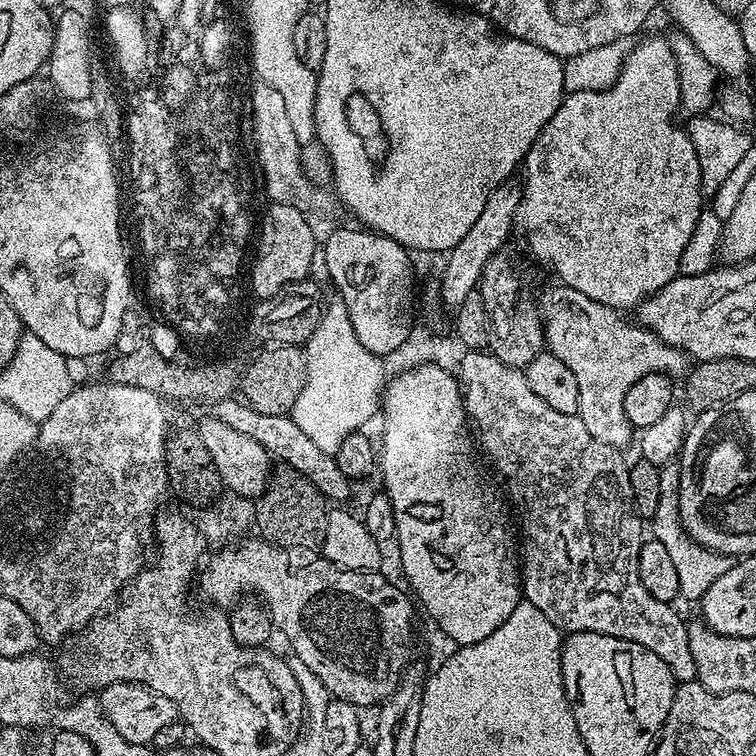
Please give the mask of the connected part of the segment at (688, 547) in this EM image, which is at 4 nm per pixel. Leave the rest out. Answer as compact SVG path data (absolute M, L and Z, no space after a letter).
M679 463L663 465L660 468L660 481L662 490L658 498L658 510L654 510L650 521L650 532L658 542L662 542L662 546L666 546L671 560L674 561L674 567L678 573L680 596L699 598L704 595L706 590L710 590L710 586L714 586L714 582L718 582L718 578L722 578L722 574L726 574L726 570L732 568L733 561L721 552L712 552L708 548L703 548L701 544L695 544L684 531L684 527L680 525L680 511L678 510Z

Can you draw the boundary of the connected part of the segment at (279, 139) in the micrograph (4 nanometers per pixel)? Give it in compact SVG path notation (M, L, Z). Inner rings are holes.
M258 86L252 94L252 138L256 158L264 178L268 200L275 204L294 206L305 214L328 210L334 204L333 195L325 188L309 182L301 168L301 144L295 137L291 121L287 117L283 97L273 87Z

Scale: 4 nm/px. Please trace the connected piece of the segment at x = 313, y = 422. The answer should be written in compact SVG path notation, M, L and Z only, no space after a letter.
M338 294L327 301L324 316L318 322L314 334L310 334L304 349L307 358L306 385L290 415L317 447L334 456L343 439L363 429L375 412L377 415L386 384L383 361L370 354L358 341L350 314Z

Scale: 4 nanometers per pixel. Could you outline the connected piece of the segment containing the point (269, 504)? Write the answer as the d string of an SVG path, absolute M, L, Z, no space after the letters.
M280 466L271 473L267 488L255 501L254 528L270 544L293 550L319 549L326 534L329 505L325 496L298 470Z

